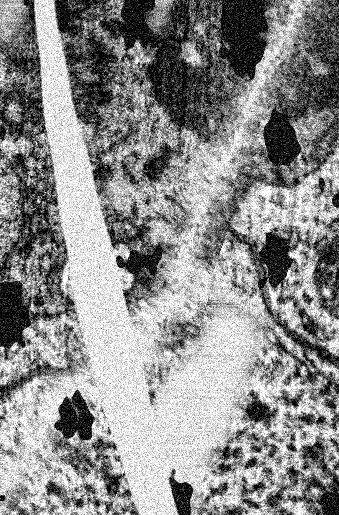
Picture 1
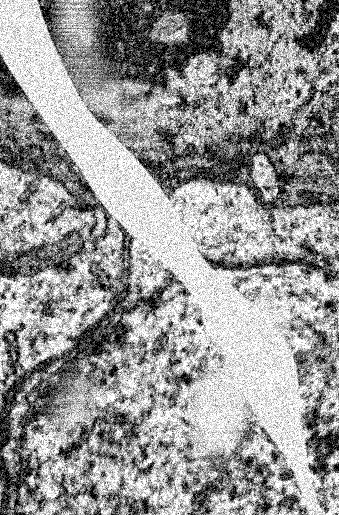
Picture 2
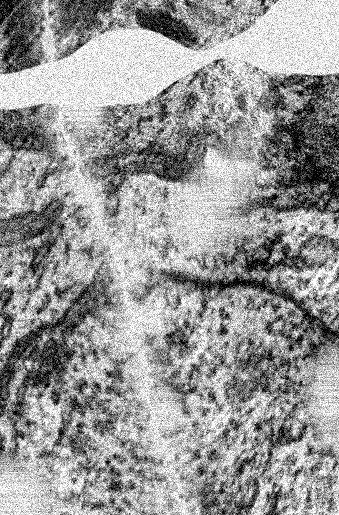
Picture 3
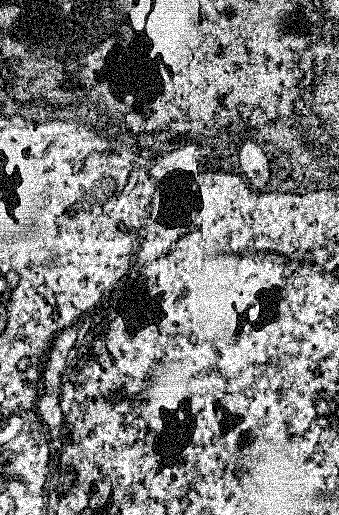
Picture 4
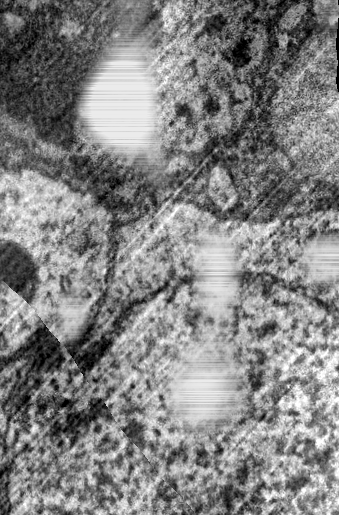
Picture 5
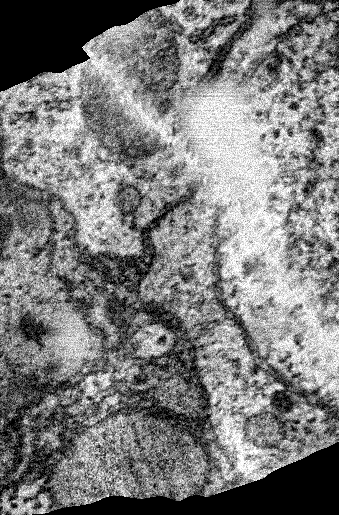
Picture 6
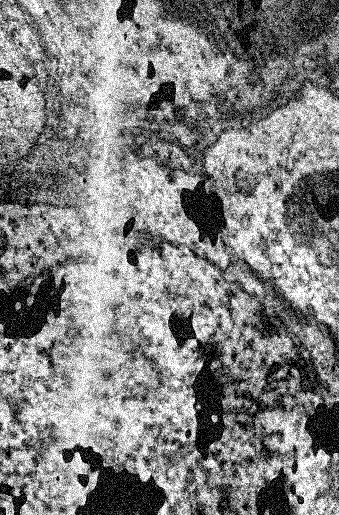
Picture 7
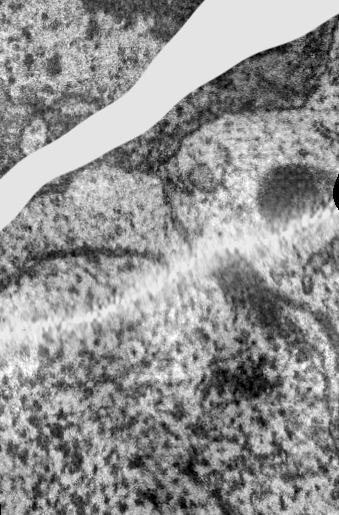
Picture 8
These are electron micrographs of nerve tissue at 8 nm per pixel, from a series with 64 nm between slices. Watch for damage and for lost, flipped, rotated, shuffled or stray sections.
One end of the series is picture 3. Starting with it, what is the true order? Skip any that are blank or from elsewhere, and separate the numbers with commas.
3, 2, 4, 8, 5, 7, 1, 6

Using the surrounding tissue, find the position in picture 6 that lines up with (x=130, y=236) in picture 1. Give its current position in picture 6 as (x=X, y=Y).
(x=117, y=342)

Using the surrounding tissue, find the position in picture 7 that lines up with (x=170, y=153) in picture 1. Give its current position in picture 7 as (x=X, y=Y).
(x=161, y=38)

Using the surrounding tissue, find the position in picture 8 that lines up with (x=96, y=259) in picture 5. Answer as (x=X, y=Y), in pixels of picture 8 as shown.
(x=184, y=195)

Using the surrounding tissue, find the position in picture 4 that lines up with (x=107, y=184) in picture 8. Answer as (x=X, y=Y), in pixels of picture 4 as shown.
(x=207, y=191)

